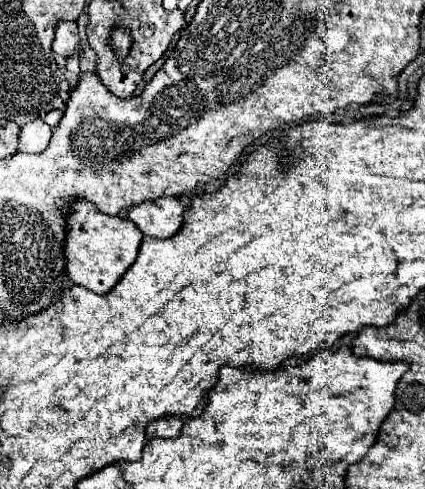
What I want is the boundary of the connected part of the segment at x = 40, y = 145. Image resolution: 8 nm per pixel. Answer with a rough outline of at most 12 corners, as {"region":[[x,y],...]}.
{"region":[[35,119],[21,127],[19,151],[41,153],[53,129]]}

